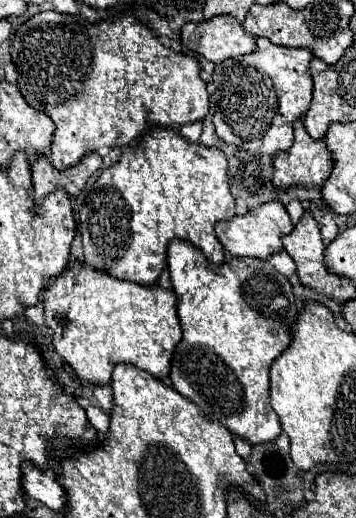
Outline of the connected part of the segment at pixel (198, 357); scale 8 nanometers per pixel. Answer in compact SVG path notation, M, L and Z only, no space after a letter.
M174 240L168 246L168 272L172 290L178 302L178 320L182 326L182 340L172 356L170 380L174 388L200 406L202 412L220 424L224 424L236 438L244 438L248 444L274 442L280 432L280 420L270 408L270 364L290 346L292 326L298 320L298 306L292 284L266 260L228 260L222 266L214 266L204 254L184 240Z

